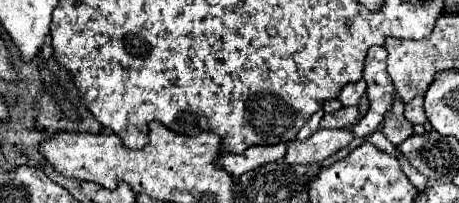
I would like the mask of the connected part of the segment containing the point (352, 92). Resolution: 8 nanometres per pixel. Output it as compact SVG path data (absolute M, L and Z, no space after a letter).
M359 80L359 82L353 82L353 84L347 84L341 94L339 94L339 100L343 106L357 106L361 102L361 98L365 96L365 90L367 90L367 84L365 80Z

